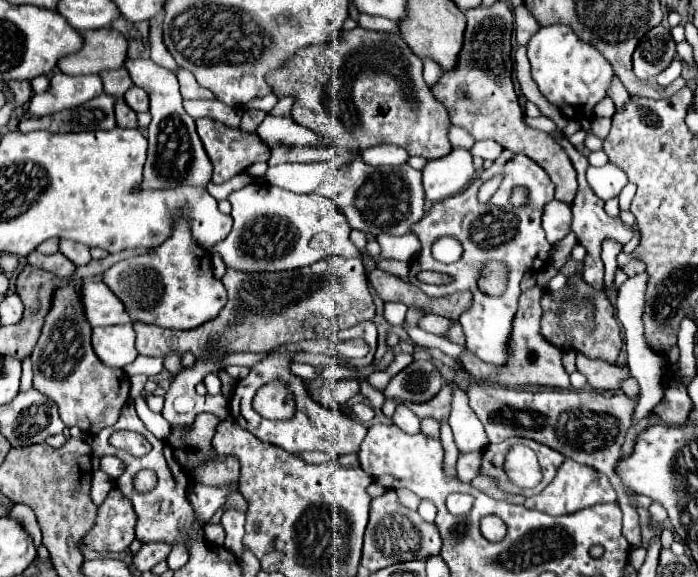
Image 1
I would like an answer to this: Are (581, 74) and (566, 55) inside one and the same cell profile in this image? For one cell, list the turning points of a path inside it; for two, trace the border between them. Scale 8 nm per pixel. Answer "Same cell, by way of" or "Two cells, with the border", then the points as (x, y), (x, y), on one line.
Same cell, by way of (569, 65)

